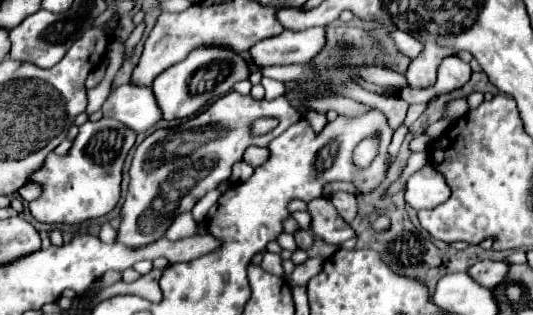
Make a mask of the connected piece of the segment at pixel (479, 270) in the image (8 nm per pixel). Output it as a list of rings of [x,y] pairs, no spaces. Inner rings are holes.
[[[482,260],[482,262],[476,262],[468,274],[478,282],[478,284],[484,284],[486,288],[494,288],[496,284],[500,284],[504,278],[506,278],[506,270],[508,270],[508,264],[506,262],[494,262],[494,260]]]

